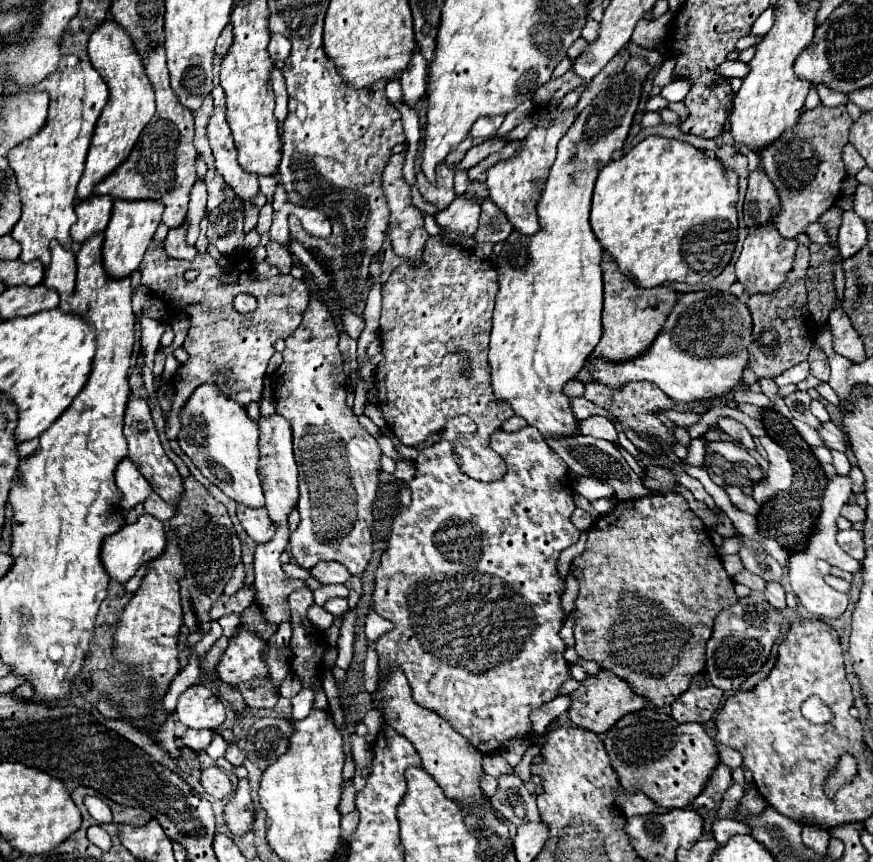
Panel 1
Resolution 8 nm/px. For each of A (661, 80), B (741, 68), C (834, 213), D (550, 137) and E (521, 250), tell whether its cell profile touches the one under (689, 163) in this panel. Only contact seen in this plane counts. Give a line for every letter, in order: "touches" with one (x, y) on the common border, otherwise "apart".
A: apart
B: apart
C: apart
D: apart
E: touches (591, 206)

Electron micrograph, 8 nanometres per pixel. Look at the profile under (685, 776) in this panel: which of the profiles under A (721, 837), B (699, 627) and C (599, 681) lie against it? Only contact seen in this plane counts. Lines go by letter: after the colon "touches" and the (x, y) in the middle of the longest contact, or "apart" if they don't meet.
A: apart
B: touches (657, 705)
C: touches (623, 716)

